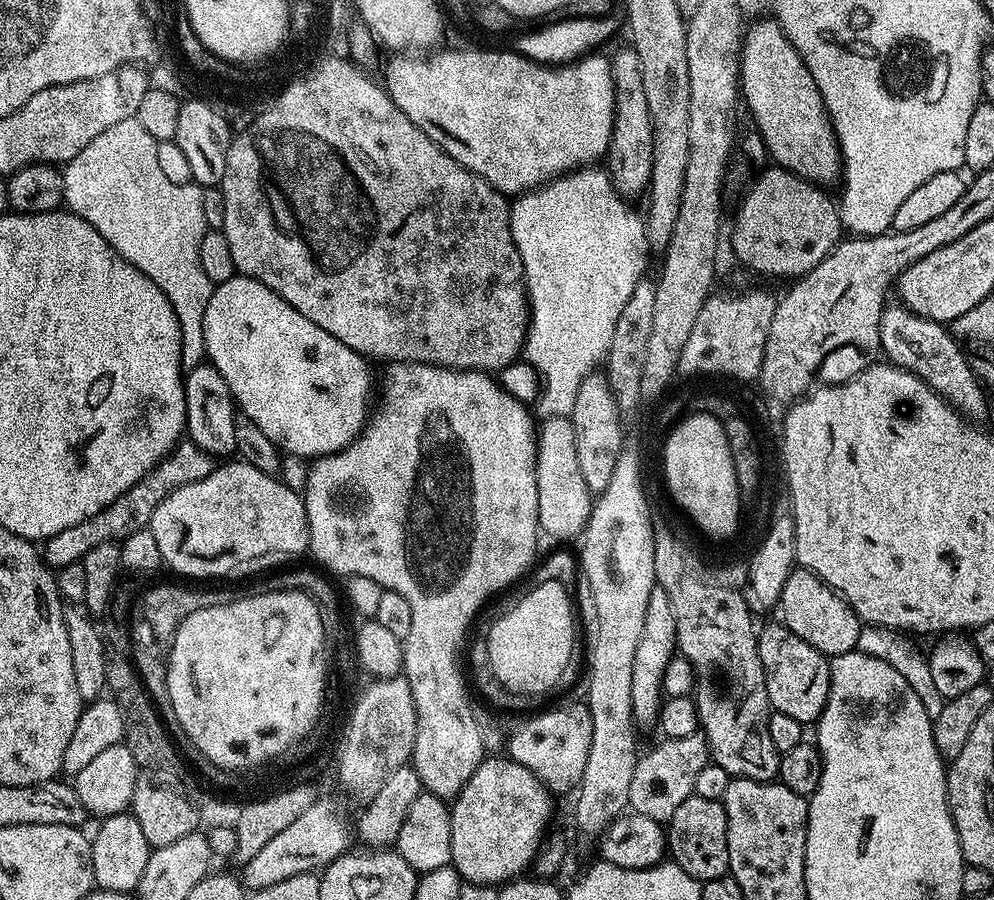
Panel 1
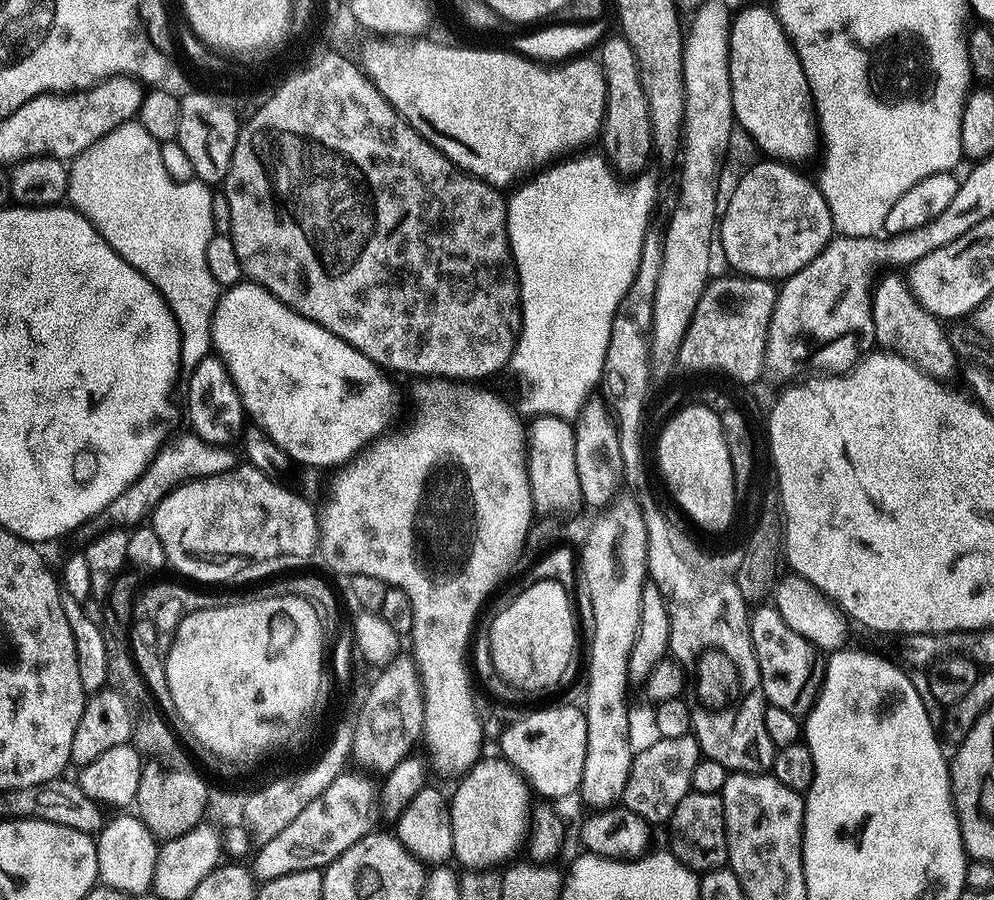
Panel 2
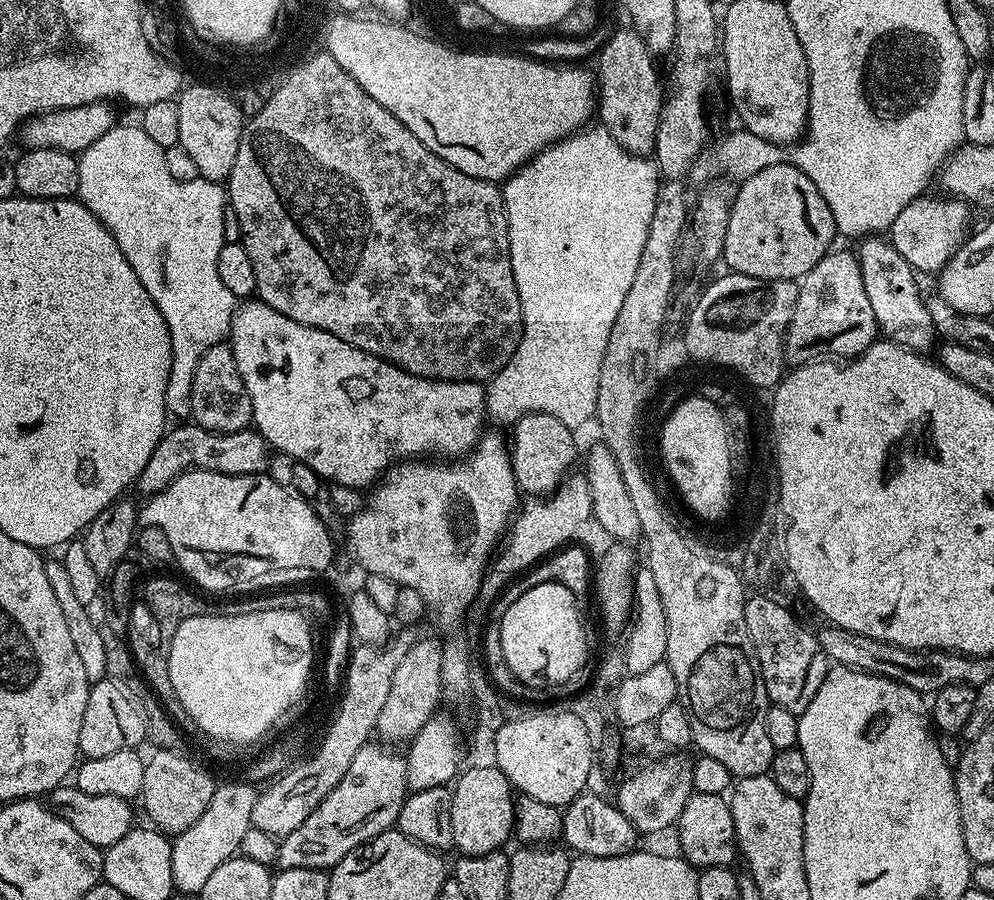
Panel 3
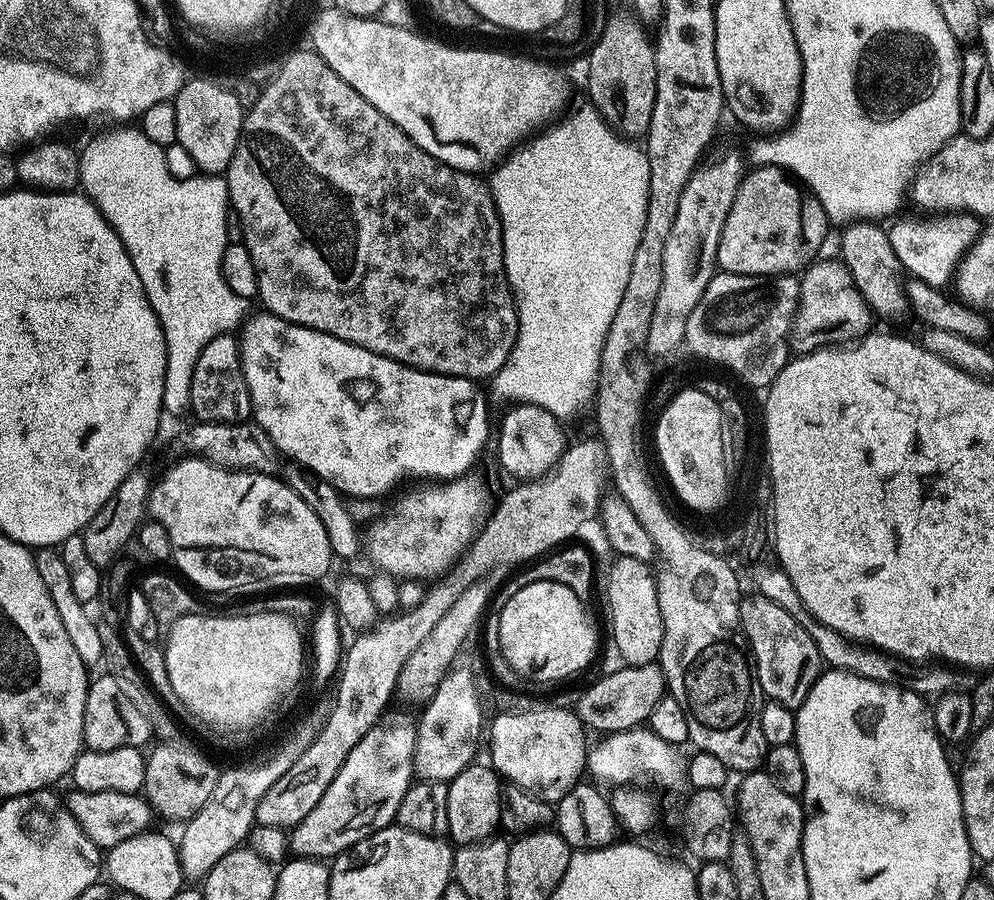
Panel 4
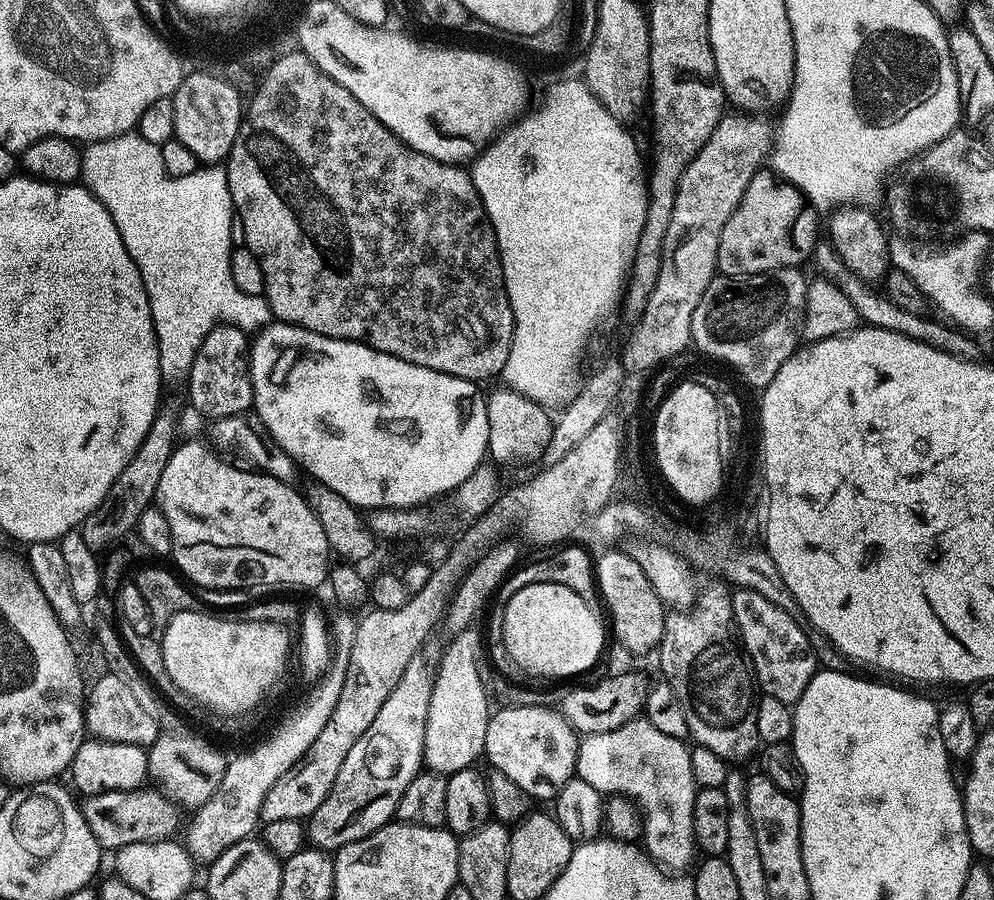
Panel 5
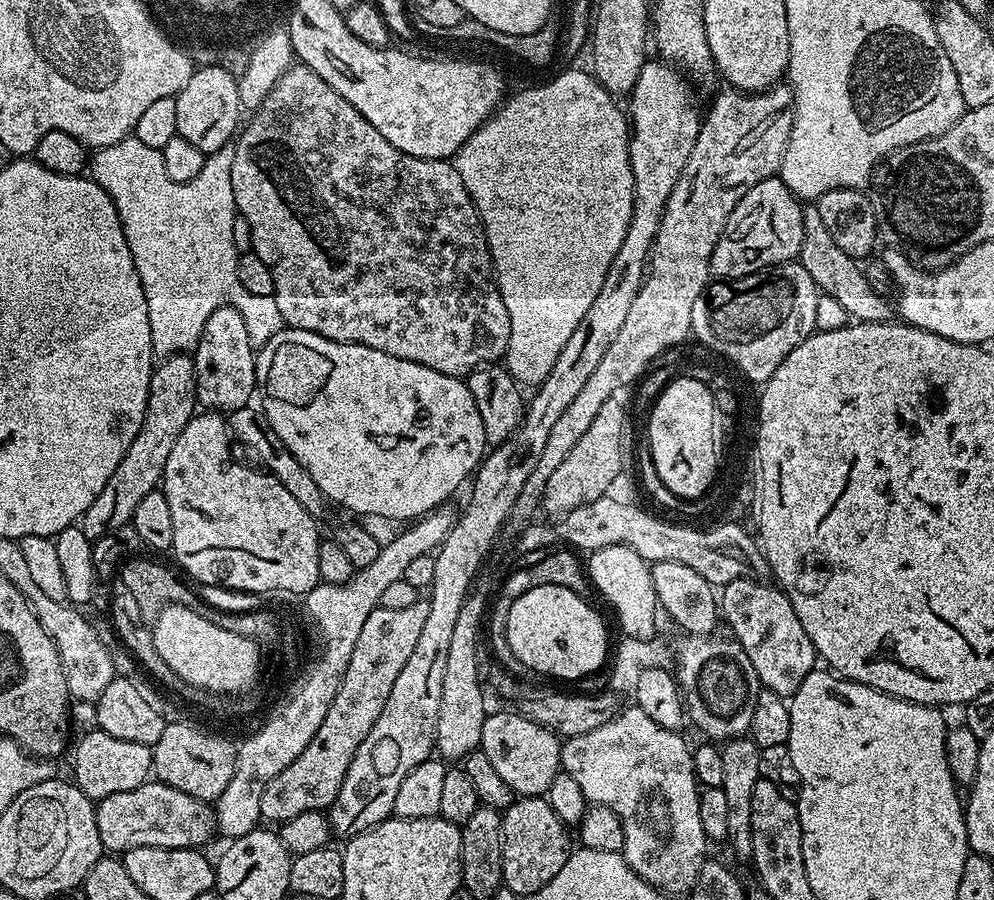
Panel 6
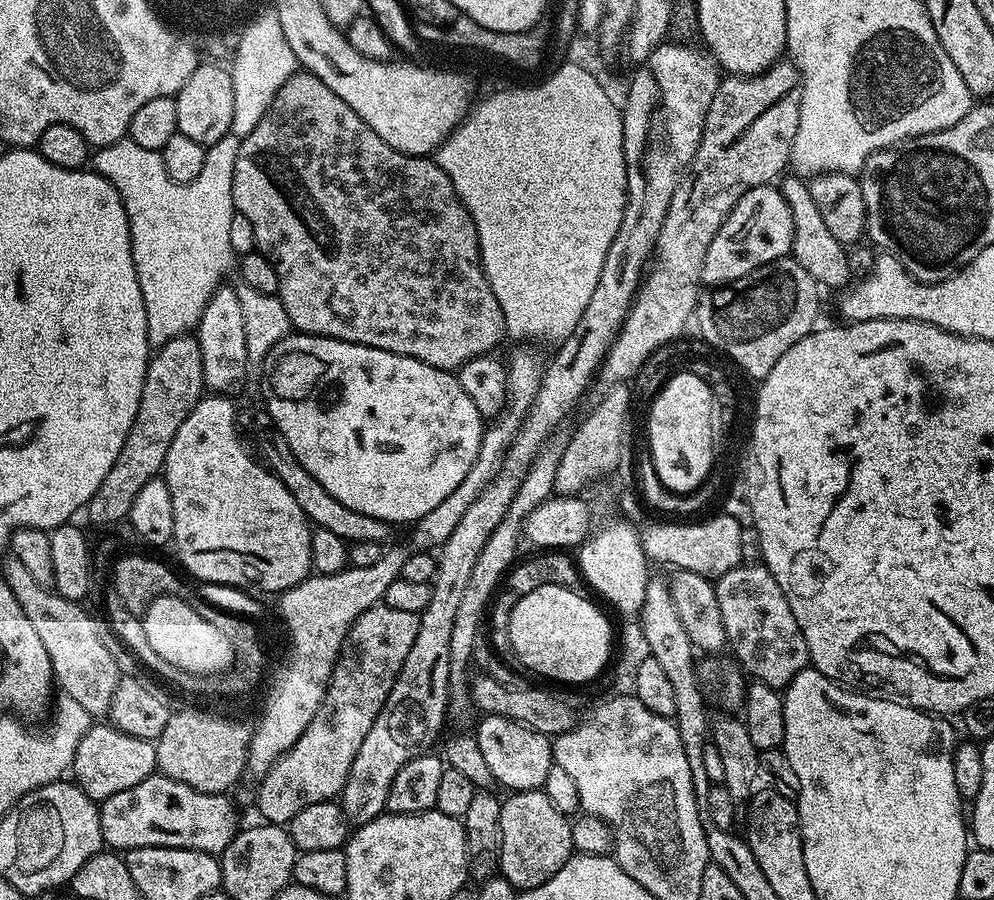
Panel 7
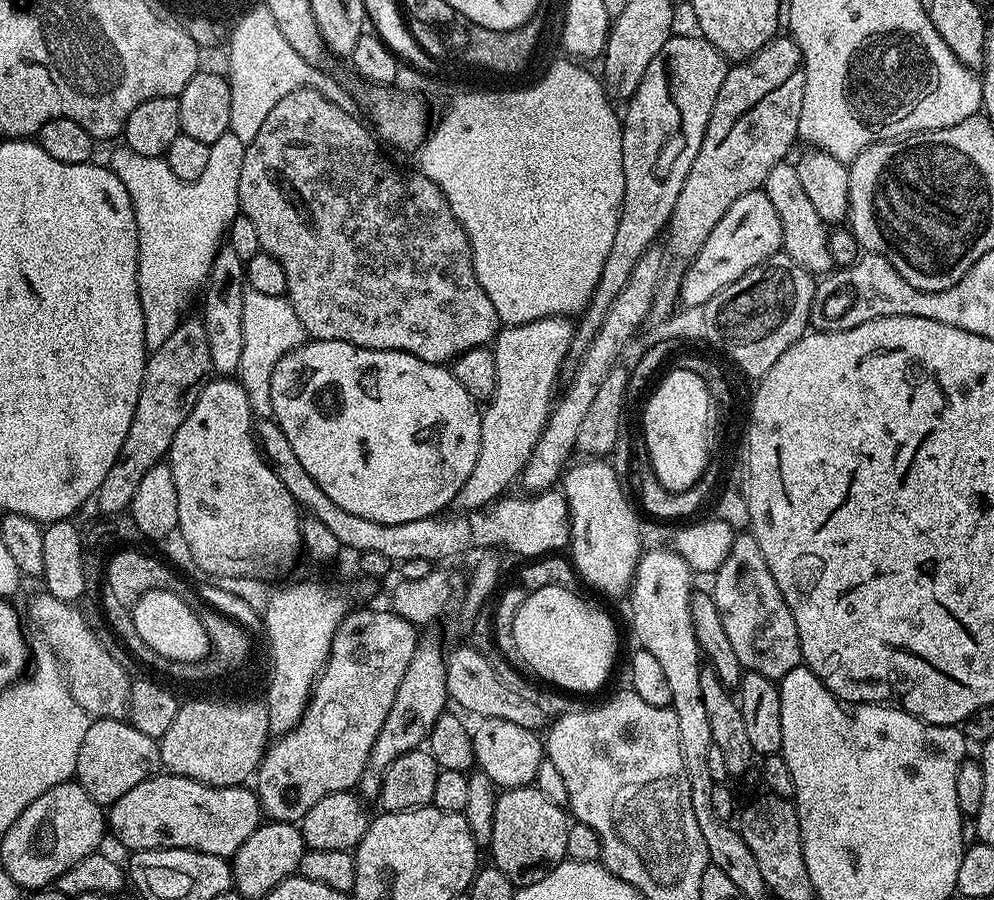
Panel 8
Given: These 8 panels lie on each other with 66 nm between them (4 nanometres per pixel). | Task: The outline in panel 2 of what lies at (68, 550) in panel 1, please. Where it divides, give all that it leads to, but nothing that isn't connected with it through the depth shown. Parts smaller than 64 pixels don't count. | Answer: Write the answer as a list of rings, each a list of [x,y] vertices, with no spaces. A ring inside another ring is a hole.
[[[185,430],[181,436],[173,435],[157,452],[155,458],[142,470],[142,474],[130,485],[110,506],[106,509],[109,521],[120,526],[136,526],[149,519],[150,513],[156,504],[166,494],[170,494],[179,484],[185,484],[188,480],[197,480],[203,476],[213,476],[229,472],[237,467],[238,460],[231,445],[214,444],[203,440],[191,430]]]

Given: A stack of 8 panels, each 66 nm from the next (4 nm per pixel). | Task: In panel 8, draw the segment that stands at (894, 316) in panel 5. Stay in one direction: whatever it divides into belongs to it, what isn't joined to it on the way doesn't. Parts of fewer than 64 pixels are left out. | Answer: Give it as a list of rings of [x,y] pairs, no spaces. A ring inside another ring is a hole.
[[[781,162],[774,165],[763,182],[762,191],[770,198],[770,202],[774,202],[774,210],[778,210],[778,218],[782,222],[783,255],[798,262],[798,266],[802,266],[816,278],[833,271],[834,265],[828,245],[829,225],[825,224],[822,218],[818,218],[818,210],[814,210],[814,202],[810,202],[806,190],[802,187],[795,163]]]

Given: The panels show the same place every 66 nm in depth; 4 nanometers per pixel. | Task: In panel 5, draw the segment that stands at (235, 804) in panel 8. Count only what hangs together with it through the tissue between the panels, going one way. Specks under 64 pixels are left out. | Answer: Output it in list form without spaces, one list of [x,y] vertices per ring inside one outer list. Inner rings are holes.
[[[152,786],[125,792],[103,792],[83,801],[84,817],[101,849],[115,850],[136,842],[171,840],[180,828],[181,809]]]

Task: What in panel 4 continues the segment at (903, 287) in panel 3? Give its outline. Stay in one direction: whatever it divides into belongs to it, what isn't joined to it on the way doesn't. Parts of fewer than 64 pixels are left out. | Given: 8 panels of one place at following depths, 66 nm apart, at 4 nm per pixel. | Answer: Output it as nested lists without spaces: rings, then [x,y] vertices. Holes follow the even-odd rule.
[[[852,222],[840,236],[840,256],[848,273],[852,275],[852,283],[856,285],[864,300],[877,313],[892,312],[896,303],[905,299],[900,272],[900,260],[896,257],[893,237],[887,231],[880,229],[876,222]]]

